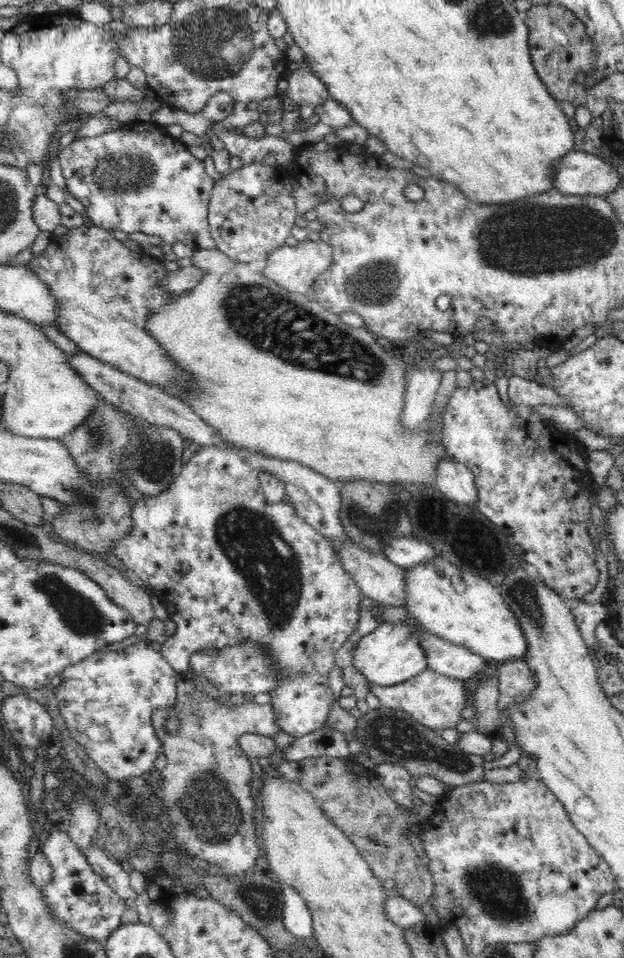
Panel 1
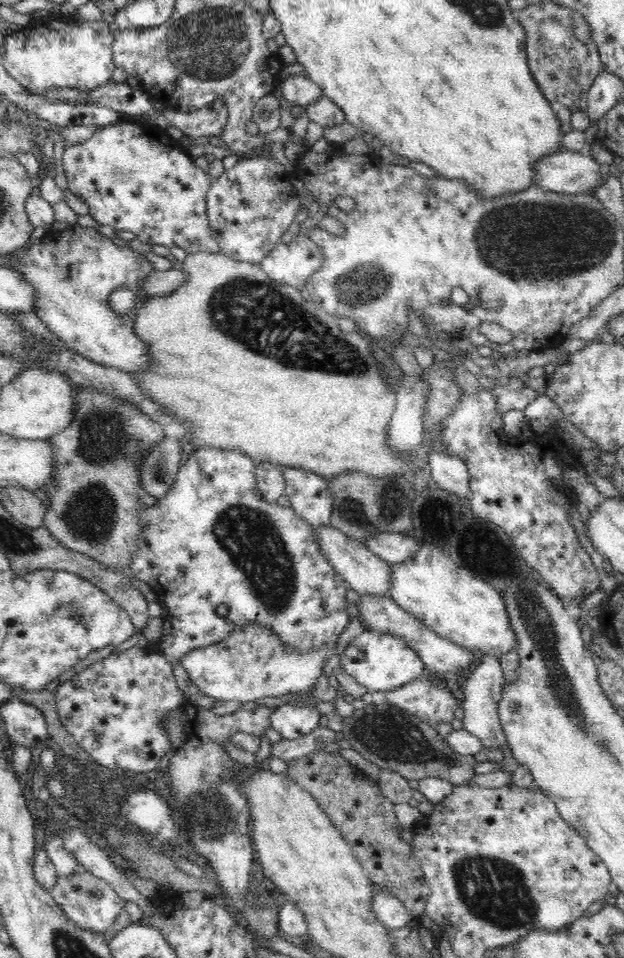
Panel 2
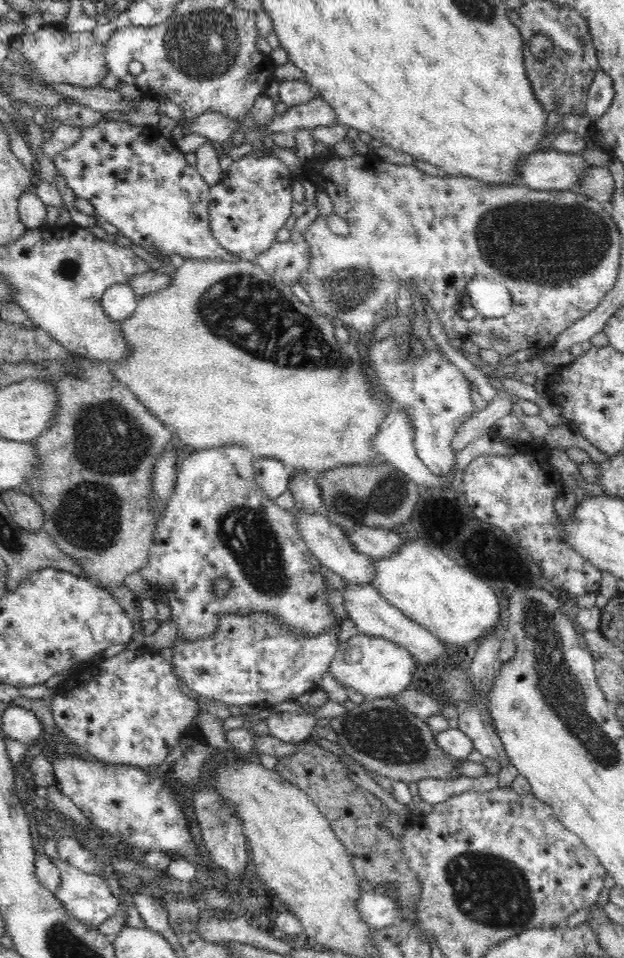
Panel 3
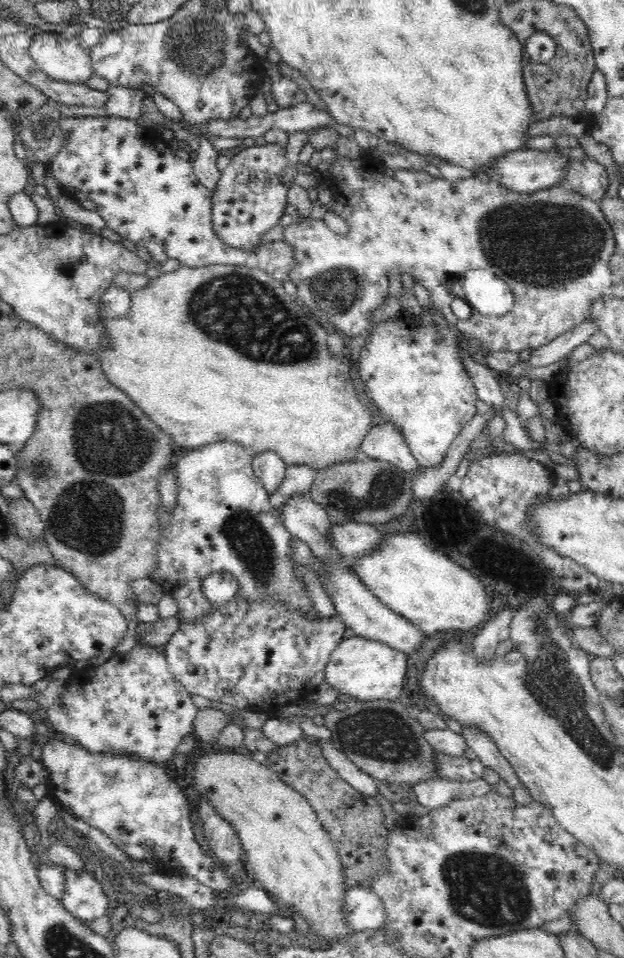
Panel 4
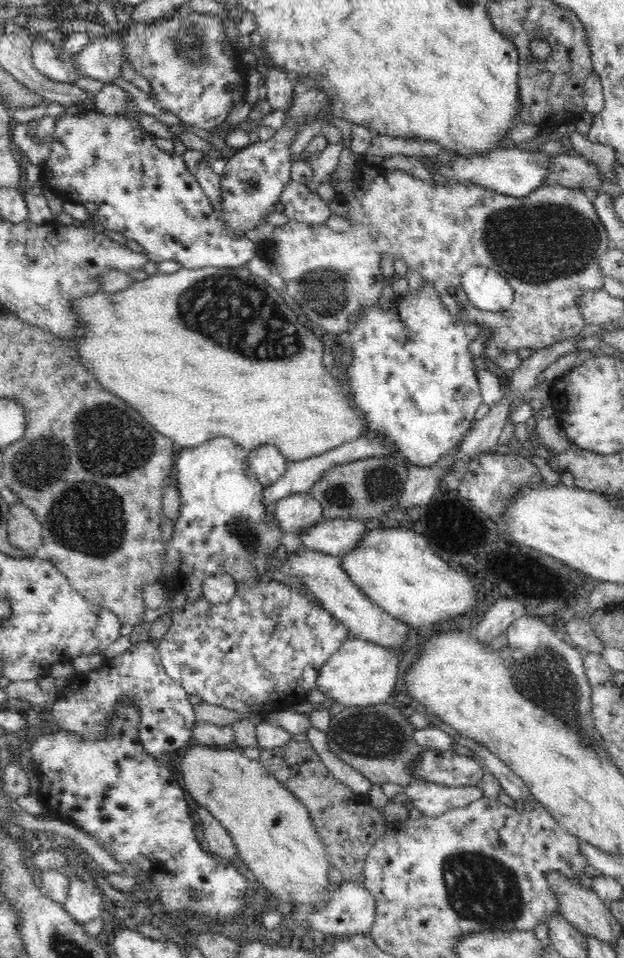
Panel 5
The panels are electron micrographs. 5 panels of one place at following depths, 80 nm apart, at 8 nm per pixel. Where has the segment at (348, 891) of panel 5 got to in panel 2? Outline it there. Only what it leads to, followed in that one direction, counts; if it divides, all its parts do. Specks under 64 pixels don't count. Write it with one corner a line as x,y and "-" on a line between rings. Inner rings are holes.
378,892
371,900
371,911
374,916
386,927
399,929
411,924
412,916
401,900
386,892

